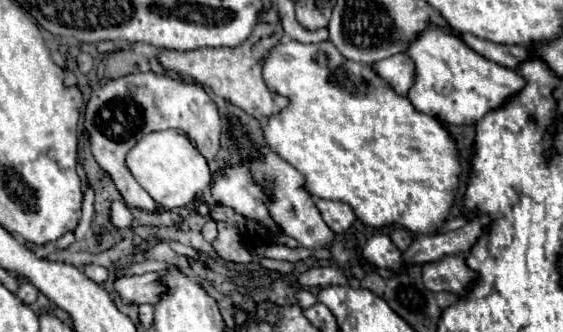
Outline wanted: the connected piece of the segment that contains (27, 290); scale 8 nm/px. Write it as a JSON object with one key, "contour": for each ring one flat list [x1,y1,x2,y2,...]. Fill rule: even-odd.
{"contour":[[23,282,21,286,19,286,19,290,17,290,17,296,25,302,25,304,35,304,35,300,37,300,37,296,39,296,39,290,33,286,33,284,29,284,29,282]]}

